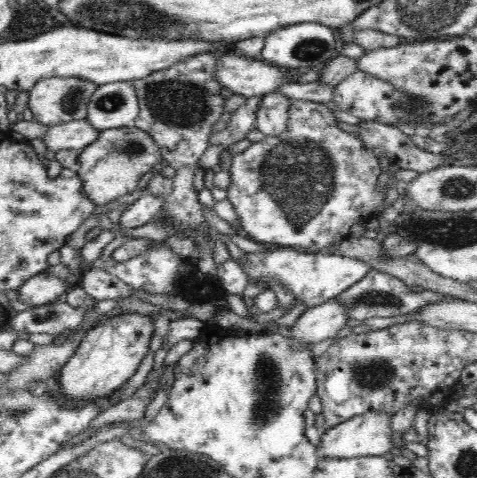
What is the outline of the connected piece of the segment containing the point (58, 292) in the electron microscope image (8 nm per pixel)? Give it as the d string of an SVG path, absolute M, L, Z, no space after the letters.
M43 271L21 284L18 288L18 298L29 306L41 306L62 300L69 288L65 280Z

